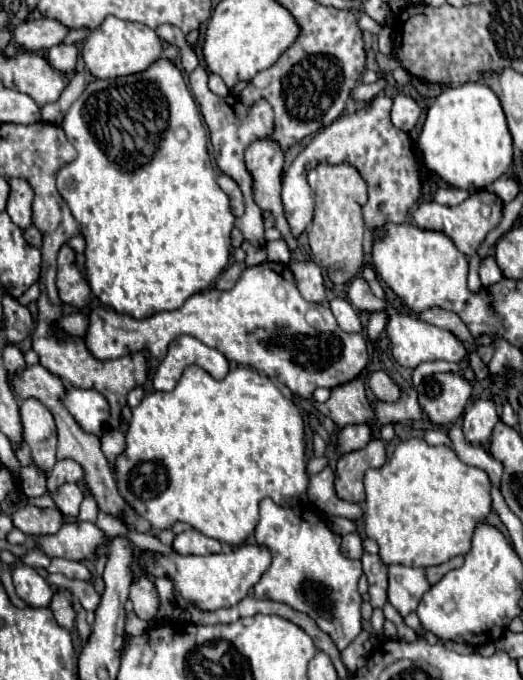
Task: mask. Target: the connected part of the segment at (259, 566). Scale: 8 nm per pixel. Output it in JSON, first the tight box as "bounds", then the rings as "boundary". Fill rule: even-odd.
{"bounds":[142,543,272,611],"boundary":[[[244,543],[240,547],[234,547],[228,553],[216,553],[216,555],[188,555],[182,557],[178,553],[172,553],[168,557],[156,553],[156,561],[150,561],[150,551],[144,551],[142,557],[142,567],[150,571],[156,577],[170,577],[174,581],[174,587],[190,601],[194,601],[200,609],[212,611],[220,607],[232,607],[236,605],[246,593],[256,585],[256,581],[262,577],[266,567],[272,561],[272,555],[268,547],[258,545],[258,543]]]}

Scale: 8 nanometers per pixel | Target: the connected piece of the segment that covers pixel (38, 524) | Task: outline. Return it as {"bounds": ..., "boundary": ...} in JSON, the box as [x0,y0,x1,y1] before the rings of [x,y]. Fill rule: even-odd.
{"bounds":[12,505,62,537],"boundary":[[[26,505],[12,515],[14,527],[26,535],[42,537],[52,535],[62,527],[62,515],[54,509],[40,509],[34,505]]]}

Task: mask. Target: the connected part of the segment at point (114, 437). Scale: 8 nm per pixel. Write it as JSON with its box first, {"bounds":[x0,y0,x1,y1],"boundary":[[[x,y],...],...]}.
{"bounds":[102,431,124,467],"boundary":[[[108,431],[102,435],[102,453],[114,467],[114,459],[124,451],[124,433],[122,431]]]}

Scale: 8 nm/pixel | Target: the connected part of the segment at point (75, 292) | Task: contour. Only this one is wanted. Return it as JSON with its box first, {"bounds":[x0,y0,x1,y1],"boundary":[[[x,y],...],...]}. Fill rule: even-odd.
{"bounds":[56,245,92,309],"boundary":[[[64,245],[58,255],[56,285],[58,285],[58,293],[60,293],[62,303],[68,303],[76,309],[88,307],[88,303],[92,299],[92,291],[90,291],[86,279],[82,277],[82,273],[76,269],[74,251],[68,245]]]}

